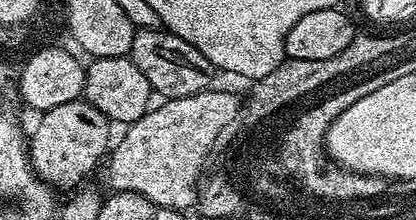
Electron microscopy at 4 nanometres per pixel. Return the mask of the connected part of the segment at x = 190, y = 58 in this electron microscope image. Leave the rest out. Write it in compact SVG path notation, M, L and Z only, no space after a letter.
M164 28L138 29L129 54L130 60L143 71L149 85L160 98L186 98L212 86L215 70L210 61L186 40L179 39Z

